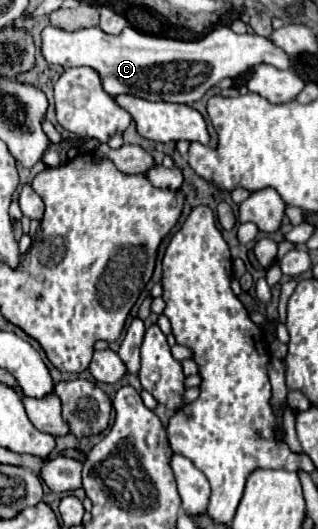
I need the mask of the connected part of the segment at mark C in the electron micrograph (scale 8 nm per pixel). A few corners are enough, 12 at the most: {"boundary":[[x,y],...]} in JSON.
{"boundary":[[47,26],[49,64],[93,68],[111,96],[187,106],[257,64],[291,68],[257,34],[193,42]]}

